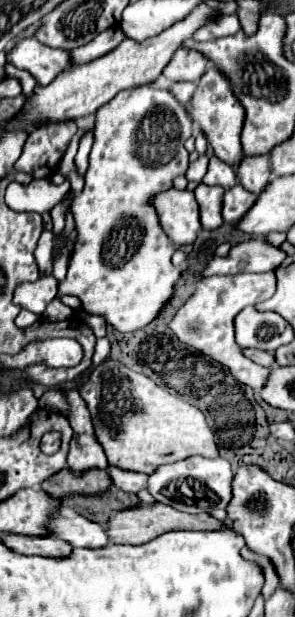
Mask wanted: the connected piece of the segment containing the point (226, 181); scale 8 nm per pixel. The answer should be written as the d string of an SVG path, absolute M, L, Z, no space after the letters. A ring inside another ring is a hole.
M210 157L210 165L208 165L208 173L206 177L202 179L206 185L218 185L222 189L230 189L236 185L236 175L234 175L234 167L216 159L216 157Z

